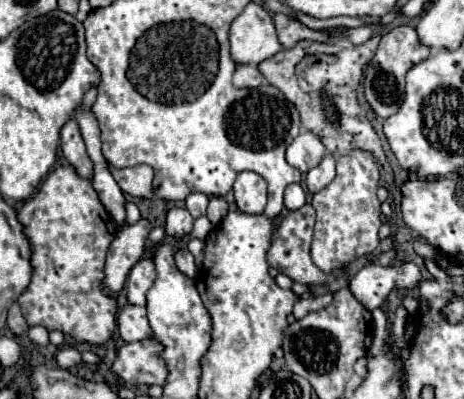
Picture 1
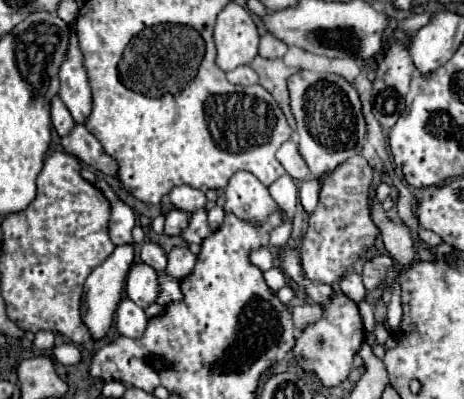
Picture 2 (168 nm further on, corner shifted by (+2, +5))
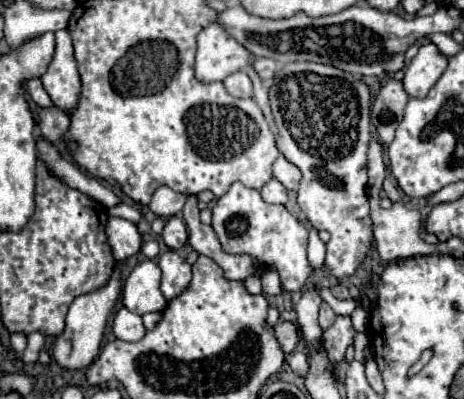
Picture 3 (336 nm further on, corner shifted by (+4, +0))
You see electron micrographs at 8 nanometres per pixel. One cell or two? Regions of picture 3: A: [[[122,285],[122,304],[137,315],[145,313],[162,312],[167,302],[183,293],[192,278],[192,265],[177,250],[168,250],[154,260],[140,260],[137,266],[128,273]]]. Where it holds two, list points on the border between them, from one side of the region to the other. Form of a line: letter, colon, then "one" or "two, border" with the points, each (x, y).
A: two, border (157, 259), (156, 261), (161, 272), (159, 288), (164, 298), (168, 301)

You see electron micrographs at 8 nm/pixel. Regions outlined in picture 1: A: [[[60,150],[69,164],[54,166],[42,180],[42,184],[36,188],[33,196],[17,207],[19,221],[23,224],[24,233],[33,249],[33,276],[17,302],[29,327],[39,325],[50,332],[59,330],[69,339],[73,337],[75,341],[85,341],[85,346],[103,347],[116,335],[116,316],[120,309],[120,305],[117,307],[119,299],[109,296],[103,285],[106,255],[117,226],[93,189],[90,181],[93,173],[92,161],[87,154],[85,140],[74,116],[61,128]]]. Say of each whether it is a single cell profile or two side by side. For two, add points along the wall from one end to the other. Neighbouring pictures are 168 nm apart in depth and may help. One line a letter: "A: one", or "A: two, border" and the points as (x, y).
A: two, border (69, 164), (74, 168), (78, 176), (89, 179)

